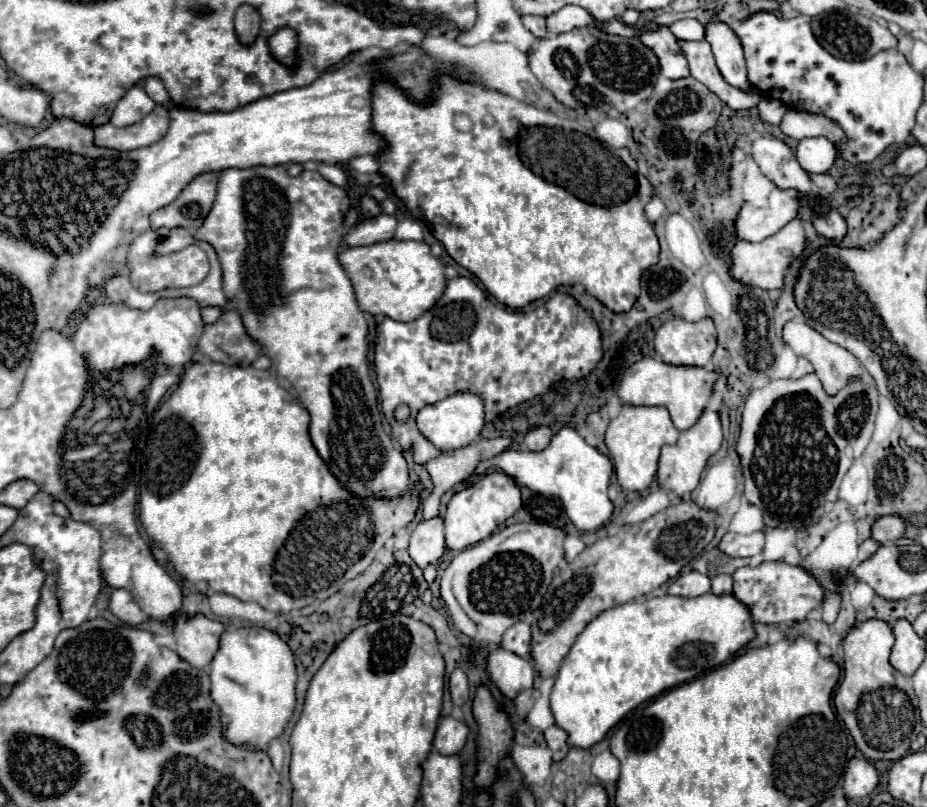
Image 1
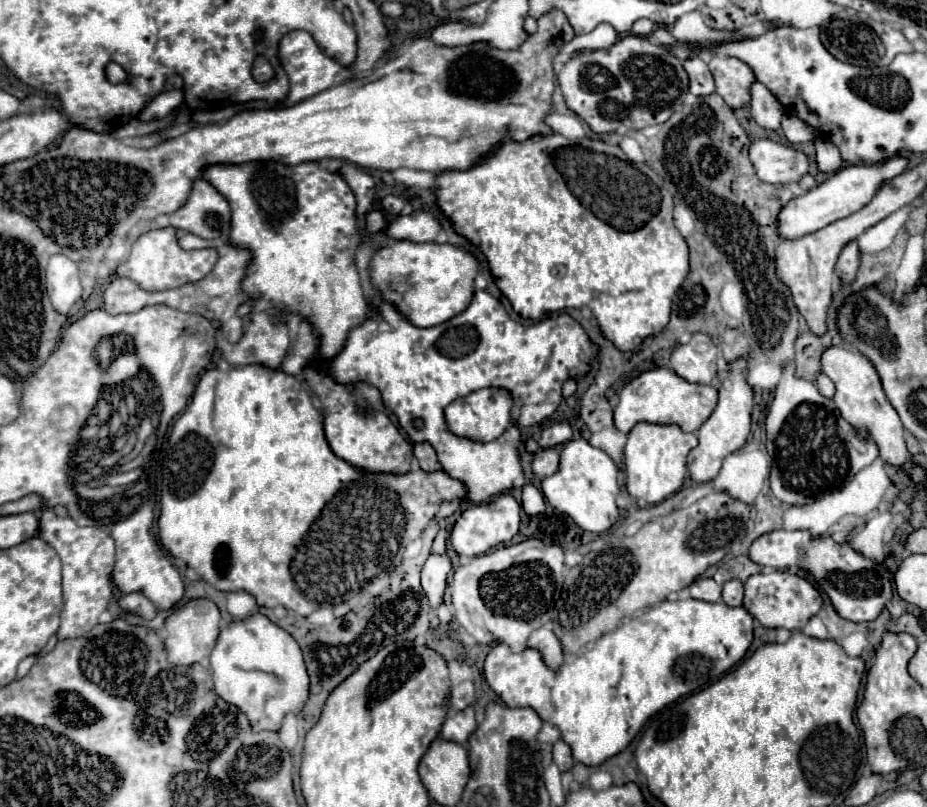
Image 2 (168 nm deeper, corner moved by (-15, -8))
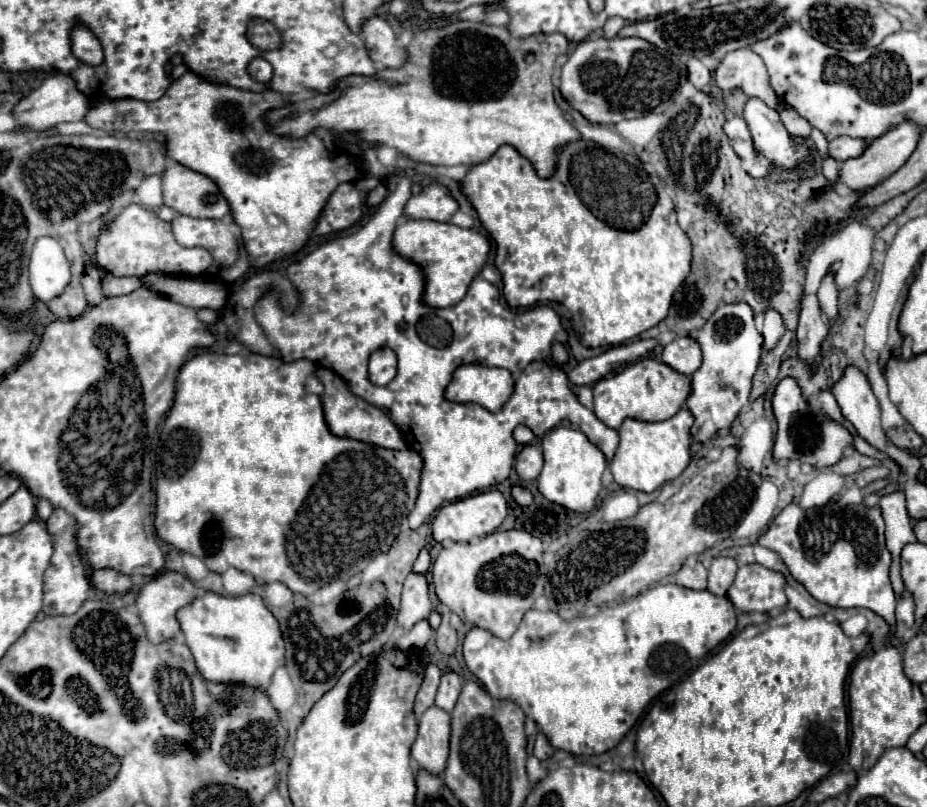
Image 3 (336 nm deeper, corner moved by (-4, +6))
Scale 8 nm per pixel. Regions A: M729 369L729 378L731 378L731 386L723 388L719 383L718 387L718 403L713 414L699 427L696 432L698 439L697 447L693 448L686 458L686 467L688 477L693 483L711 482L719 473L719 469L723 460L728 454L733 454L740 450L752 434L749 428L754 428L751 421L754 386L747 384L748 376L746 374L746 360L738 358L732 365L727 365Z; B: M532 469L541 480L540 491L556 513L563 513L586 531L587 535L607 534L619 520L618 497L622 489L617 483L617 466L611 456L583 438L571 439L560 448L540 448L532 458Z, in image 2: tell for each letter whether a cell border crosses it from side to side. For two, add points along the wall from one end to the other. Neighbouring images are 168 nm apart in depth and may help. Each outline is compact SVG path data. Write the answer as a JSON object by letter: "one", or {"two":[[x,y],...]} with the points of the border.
{"A":"one","B":{"two":[[559,448],[558,468],[550,475],[540,479]]}}

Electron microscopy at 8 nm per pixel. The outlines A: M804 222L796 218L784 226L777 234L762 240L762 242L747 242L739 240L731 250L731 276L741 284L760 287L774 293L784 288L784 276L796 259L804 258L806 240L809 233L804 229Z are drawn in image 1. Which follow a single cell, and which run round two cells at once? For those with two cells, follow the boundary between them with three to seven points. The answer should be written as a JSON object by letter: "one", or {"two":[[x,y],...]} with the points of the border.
{"A":"one"}

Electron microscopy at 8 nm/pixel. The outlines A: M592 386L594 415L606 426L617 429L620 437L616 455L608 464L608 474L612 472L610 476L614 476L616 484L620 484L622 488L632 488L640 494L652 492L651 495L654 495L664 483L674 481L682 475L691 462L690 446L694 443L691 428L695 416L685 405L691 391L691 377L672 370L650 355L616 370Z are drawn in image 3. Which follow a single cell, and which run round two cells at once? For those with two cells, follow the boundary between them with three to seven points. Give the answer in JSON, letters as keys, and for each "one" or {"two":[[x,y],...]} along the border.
{"A":{"two":[[684,404],[666,419],[644,421],[628,417],[617,429]]}}

